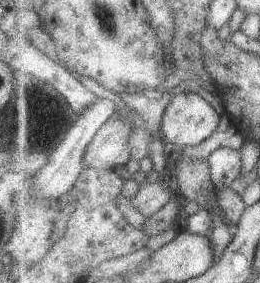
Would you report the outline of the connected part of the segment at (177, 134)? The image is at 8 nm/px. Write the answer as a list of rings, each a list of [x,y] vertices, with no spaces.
[[[193,92],[173,97],[163,124],[167,144],[184,149],[200,145],[220,131],[225,131],[225,128],[216,104],[211,105],[202,95]]]

